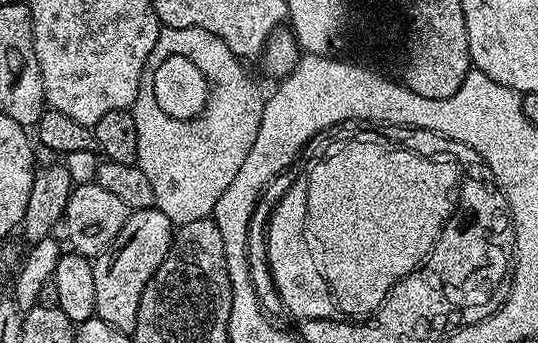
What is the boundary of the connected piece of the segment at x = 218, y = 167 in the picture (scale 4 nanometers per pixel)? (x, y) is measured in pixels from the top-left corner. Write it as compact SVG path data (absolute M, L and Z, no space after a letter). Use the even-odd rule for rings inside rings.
M162 27L159 30L156 45L144 65L132 112L136 123L137 165L144 169L152 185L154 206L172 224L211 218L216 201L232 185L237 170L248 157L248 149L256 141L264 95L242 67L245 67L243 60L228 49L225 41L204 29ZM162 55L190 55L194 69L209 83L206 107L193 119L177 119L169 115L165 106L154 107L150 75L154 75L154 67L158 67Z

